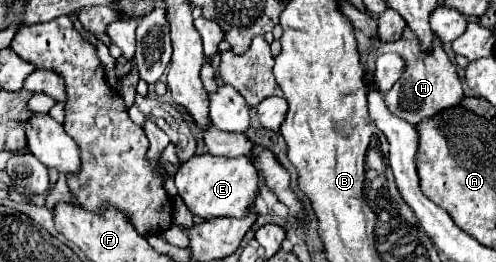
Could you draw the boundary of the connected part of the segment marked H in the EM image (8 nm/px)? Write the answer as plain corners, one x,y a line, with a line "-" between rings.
406,26
404,36
398,42
382,43
378,42
374,45
378,54
396,53
402,54
402,58
406,60
406,74
402,74
402,78
394,84
394,88
390,92
384,94
386,104
390,106
390,112
404,118
406,122
418,126
422,120
438,116
442,110
446,108
454,108
462,102
464,92
456,74
454,64
448,60
446,52
442,50
442,42
436,38
438,46
434,48
434,54
422,54
418,50
418,38
414,38
414,34
410,34
410,28

